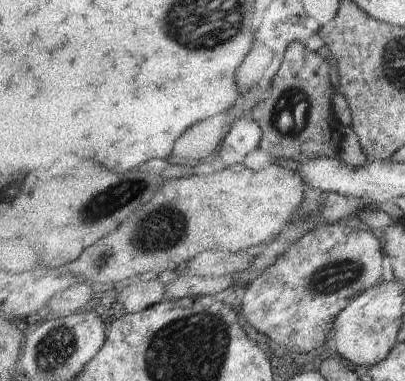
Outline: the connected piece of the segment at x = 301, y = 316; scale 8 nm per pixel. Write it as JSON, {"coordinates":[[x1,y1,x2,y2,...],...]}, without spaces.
{"coordinates":[[350,221,317,227,291,247,266,273,258,275,246,286,240,312,254,329,264,332,272,342,305,356,319,355,328,338,334,336,332,328,338,314,349,301,359,291,382,282,383,252,380,240,369,228,357,226]]}

